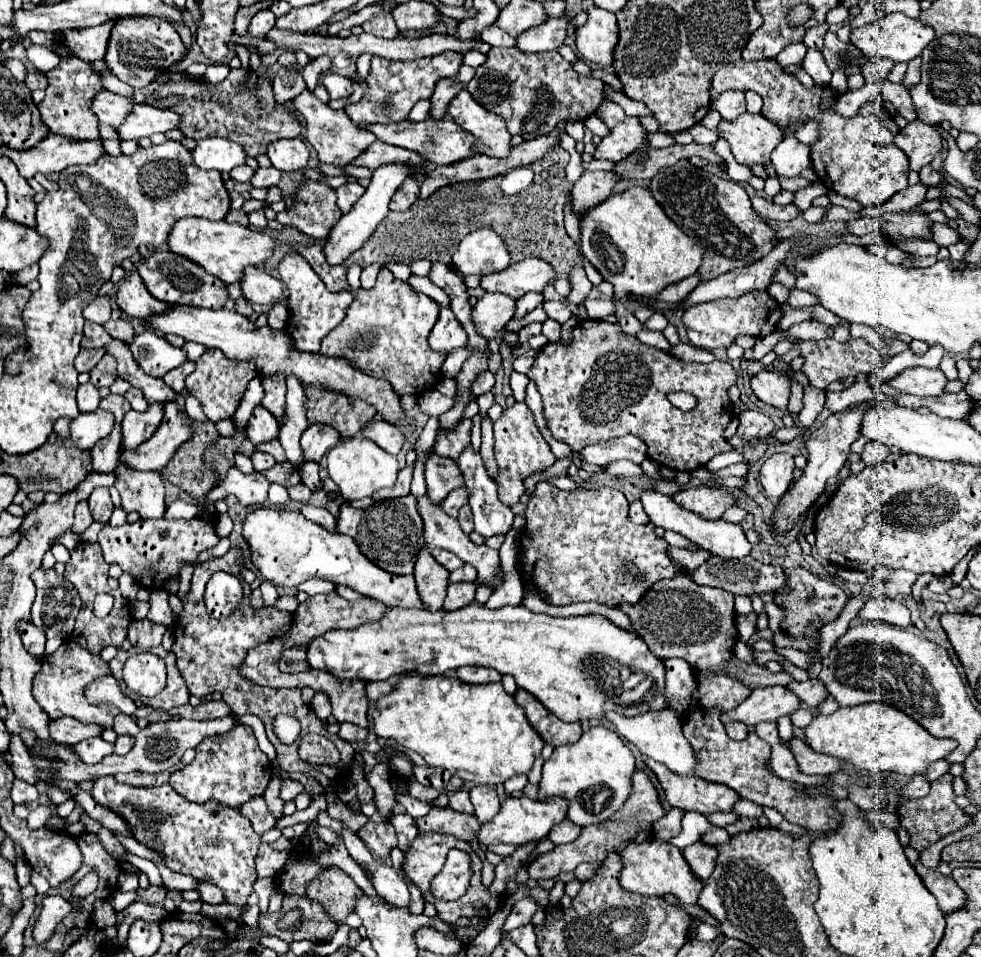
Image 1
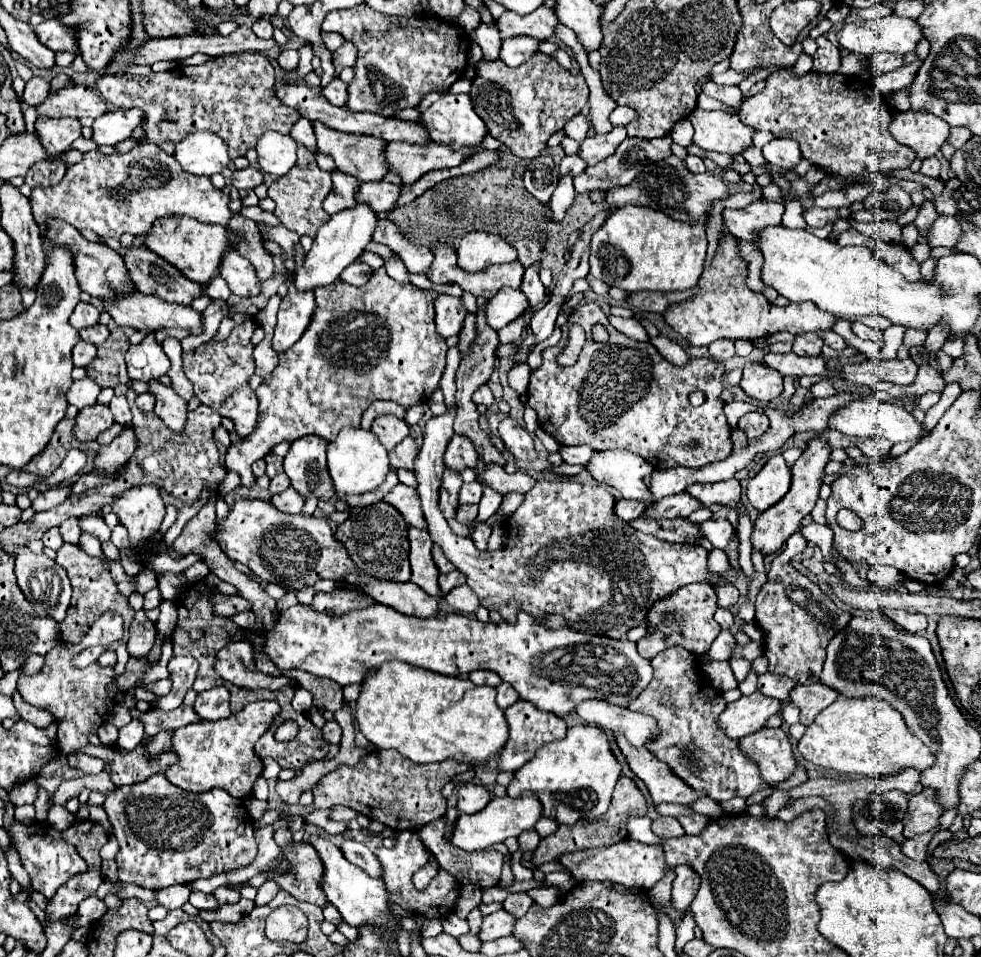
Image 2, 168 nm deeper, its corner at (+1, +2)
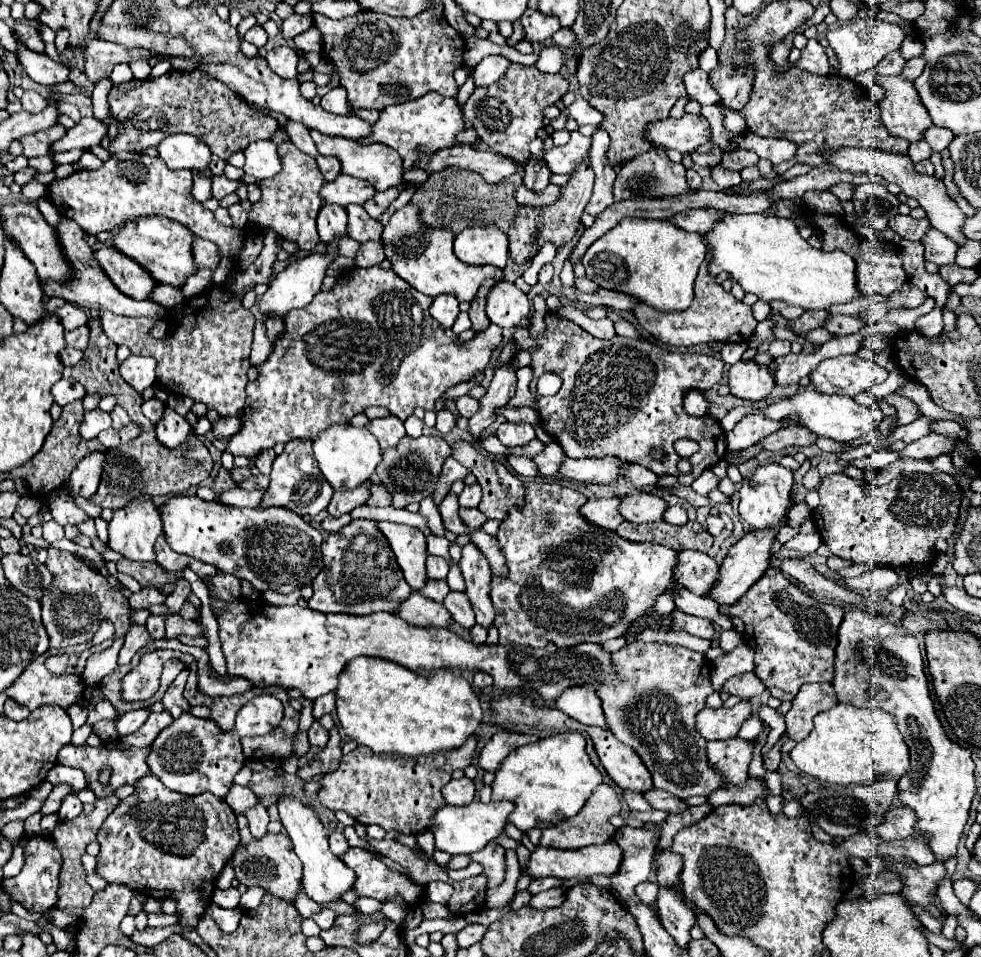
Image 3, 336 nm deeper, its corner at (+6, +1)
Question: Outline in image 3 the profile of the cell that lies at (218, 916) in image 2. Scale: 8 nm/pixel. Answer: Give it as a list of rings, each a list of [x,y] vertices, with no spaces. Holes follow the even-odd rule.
[[[155,913],[148,914],[148,926],[149,927],[157,927],[157,926],[168,926],[174,925],[178,922],[179,915],[171,914],[171,915],[159,915]]]

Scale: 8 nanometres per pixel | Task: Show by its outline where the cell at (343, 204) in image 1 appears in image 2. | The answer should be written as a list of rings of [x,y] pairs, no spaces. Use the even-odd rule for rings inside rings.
[[[333,171],[331,173],[331,179],[333,179],[333,189],[331,193],[327,195],[327,199],[323,201],[323,209],[333,215],[333,213],[339,213],[343,209],[349,209],[349,207],[355,207],[357,205],[357,187],[359,187],[359,181],[341,173],[341,171]]]

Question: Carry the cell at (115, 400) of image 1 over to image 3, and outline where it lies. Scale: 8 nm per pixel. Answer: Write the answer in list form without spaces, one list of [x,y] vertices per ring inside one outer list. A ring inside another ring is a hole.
[[[116,406],[114,410],[112,410],[112,428],[114,430],[120,430],[120,428],[124,428],[126,424],[130,424],[130,416],[124,412],[124,408],[120,408],[120,406]]]

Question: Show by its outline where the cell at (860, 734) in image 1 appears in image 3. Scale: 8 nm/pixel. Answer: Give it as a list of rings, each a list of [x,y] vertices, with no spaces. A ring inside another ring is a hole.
[[[836,704],[814,718],[814,730],[790,752],[796,768],[812,778],[832,784],[874,784],[878,780],[900,780],[910,768],[904,744],[892,716],[878,710]]]

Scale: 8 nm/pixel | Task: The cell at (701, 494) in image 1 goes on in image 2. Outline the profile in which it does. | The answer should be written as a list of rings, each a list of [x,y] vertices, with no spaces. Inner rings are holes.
[[[677,493],[677,495],[669,495],[663,497],[661,501],[655,503],[655,507],[645,509],[645,517],[651,519],[661,519],[661,517],[689,517],[693,511],[701,509],[703,503],[699,499],[695,499],[689,493]]]

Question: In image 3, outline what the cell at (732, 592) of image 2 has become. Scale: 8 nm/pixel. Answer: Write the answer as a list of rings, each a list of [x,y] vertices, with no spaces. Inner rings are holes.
[[[684,550],[678,554],[676,582],[698,596],[706,596],[718,580],[718,564],[704,552]]]

